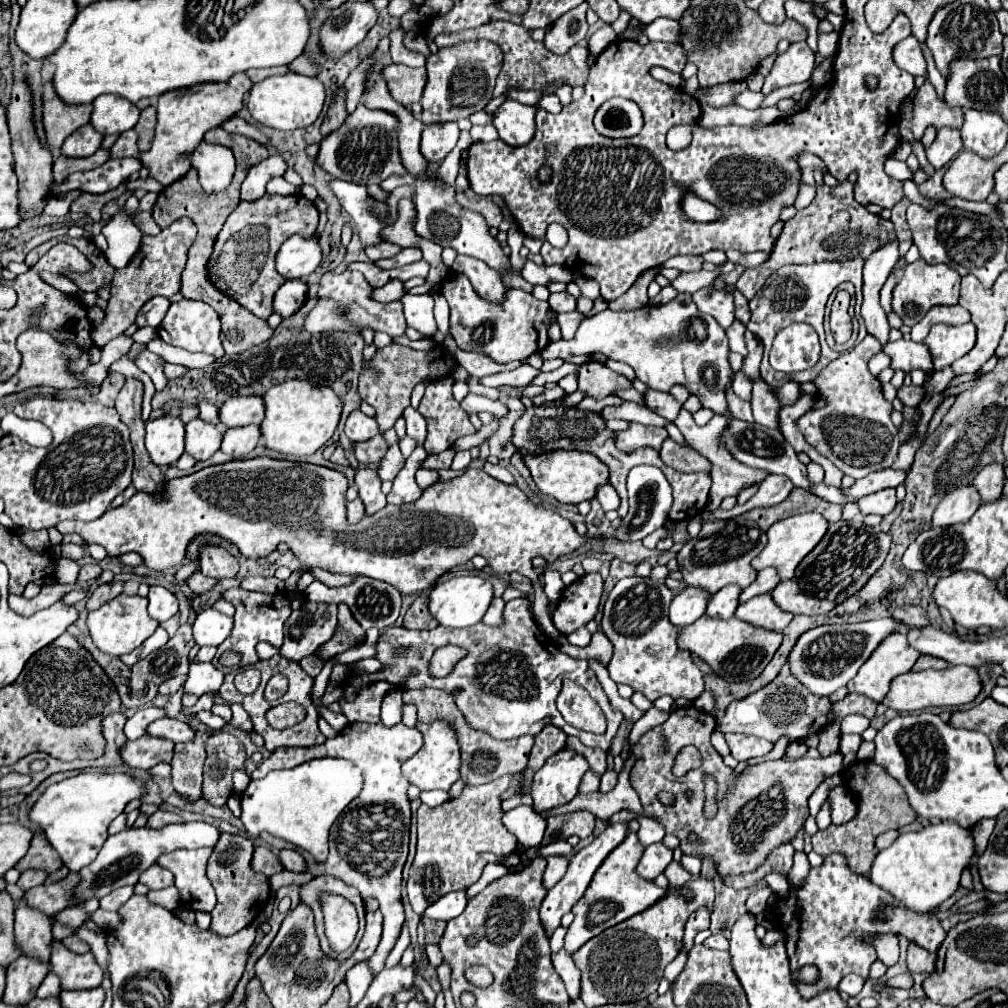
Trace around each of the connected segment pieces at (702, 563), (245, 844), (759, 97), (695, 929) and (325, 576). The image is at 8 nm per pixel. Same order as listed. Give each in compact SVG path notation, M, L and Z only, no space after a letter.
M737 517L729 521L705 523L701 533L689 539L677 553L683 585L703 589L709 595L717 593L725 585L737 585L745 589L747 585L753 583L757 575L757 571L751 569L751 559L759 555L763 547L765 547L765 531L757 529L755 521Z
M223 833L221 841L217 841L213 849L213 857L207 865L207 877L217 893L217 905L211 911L211 929L213 933L219 933L221 937L233 935L241 931L247 925L253 923L253 919L265 909L269 899L269 881L263 873L255 873L251 869L251 855L253 855L253 841L243 835L229 835Z
M743 91L737 99L735 99L735 103L737 105L743 105L745 109L757 109L761 103L763 103L763 99L765 99L765 95L763 93L753 93L753 91Z
M697 909L685 923L685 937L683 937L685 951L689 951L693 947L693 937L703 929L709 929L709 913L707 913L707 909Z
M311 569L311 573L315 575L315 579L323 581L329 587L341 587L341 585L347 585L351 581L349 575L337 575L337 573L329 573L323 569Z

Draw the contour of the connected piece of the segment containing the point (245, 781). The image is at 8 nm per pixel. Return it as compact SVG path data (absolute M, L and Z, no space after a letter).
M236 770L233 773L233 791L242 793L250 783L251 779L244 770Z

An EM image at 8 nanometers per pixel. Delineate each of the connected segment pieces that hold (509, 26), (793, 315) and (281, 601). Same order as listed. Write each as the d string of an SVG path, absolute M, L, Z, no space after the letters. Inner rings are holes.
M493 21L489 25L483 25L481 29L467 29L467 31L459 31L459 33L451 33L451 35L437 35L435 45L439 49L443 49L443 47L453 47L453 45L459 45L465 41L477 41L477 39L487 39L487 41L497 43L505 55L503 69L497 77L493 97L503 95L511 87L535 89L535 91L541 91L543 95L551 95L561 85L571 85L571 87L585 85L585 81L589 77L589 65L587 65L589 51L585 47L573 47L565 55L555 55L555 53L547 51L543 43L533 41L527 29L521 29L521 25L515 25L511 21Z
M857 259L857 261L843 261L843 263L813 263L813 265L787 265L787 267L781 267L777 273L771 275L771 279L765 283L765 287L757 293L757 297L753 297L749 301L749 309L751 309L751 321L747 325L747 329L751 333L755 333L755 337L763 343L763 361L761 361L761 379L771 385L771 387L781 387L785 381L799 381L799 383L805 383L805 381L815 381L817 375L833 361L839 357L839 353L835 353L833 349L829 349L829 345L825 343L825 333L823 333L823 309L825 309L825 303L827 303L827 297L829 293L843 282L851 282L856 288L856 304L855 312L860 312L861 304L863 302L862 286L863 286L863 259ZM797 321L805 321L809 325L813 325L817 329L819 341L821 345L821 365L813 367L813 369L807 369L807 371L801 371L801 373L781 373L781 371L775 371L771 365L769 365L769 349L771 349L771 343L775 339L775 335L797 323Z
M235 587L235 589L227 589L223 593L223 599L225 601L231 601L235 605L235 625L231 629L231 635L217 647L217 655L215 659L219 659L219 655L225 651L225 649L233 649L233 651L239 651L243 653L243 659L237 667L223 667L223 665L217 665L217 669L221 669L223 673L231 671L231 669L243 669L247 665L253 665L253 653L255 653L255 645L259 641L269 641L273 643L275 647L281 647L281 639L283 639L283 623L287 619L287 615L295 609L299 609L303 603L305 603L305 597L295 597L295 599L289 599L285 593L275 593L275 595L265 595L265 593L255 593L255 591L245 591L241 587Z

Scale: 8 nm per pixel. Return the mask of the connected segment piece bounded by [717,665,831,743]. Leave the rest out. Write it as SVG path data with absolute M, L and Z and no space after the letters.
M785 665L781 669L781 673L767 687L759 689L757 693L741 699L741 701L733 701L727 707L717 729L721 733L757 735L757 737L765 737L773 743L781 735L789 735L791 741L797 741L811 733L819 733L819 729L823 729L827 725L829 709L831 709L829 697L817 697L817 695L809 693L797 679L793 679L793 675L789 673L789 667Z

